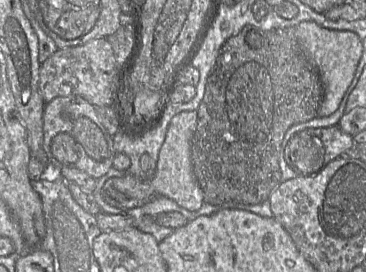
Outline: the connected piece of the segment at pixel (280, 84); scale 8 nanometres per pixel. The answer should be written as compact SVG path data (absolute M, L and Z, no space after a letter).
M252 25L244 26L221 47L207 77L204 96L197 109L191 158L194 174L203 193L203 205L197 211L189 211L168 197L155 196L143 206L129 209L125 214L133 218L134 227L153 235L157 242L161 242L173 232L173 229L156 223L155 218L161 213L179 212L184 217L198 218L221 211L221 204L224 203L257 205L269 200L274 190L283 182L279 153L287 130L295 124L318 117L323 99L323 85L295 36L295 28L263 31Z

